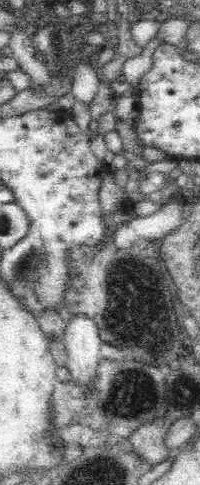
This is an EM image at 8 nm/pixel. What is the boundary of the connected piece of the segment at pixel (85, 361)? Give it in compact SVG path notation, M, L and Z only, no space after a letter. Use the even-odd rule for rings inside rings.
M71 313L70 321L64 323L62 340L67 353L67 368L81 385L90 385L96 375L100 349L103 341L96 322L83 313Z

